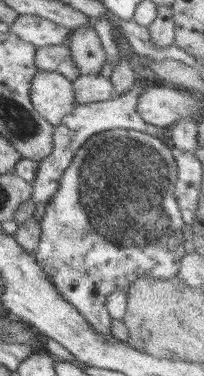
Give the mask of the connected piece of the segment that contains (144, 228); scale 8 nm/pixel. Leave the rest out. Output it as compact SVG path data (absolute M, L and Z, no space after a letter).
M114 128L105 130L91 136L86 142L76 151L72 162L68 168L62 173L60 184L56 195L50 200L50 204L44 210L44 217L39 221L41 229L39 244L37 251L34 254L35 262L38 267L47 275L47 278L52 282L54 288L58 290L58 294L70 302L84 320L92 326L93 330L106 342L112 343L115 337L111 334L110 314L106 310L106 299L120 288L126 290L134 280L151 277L159 280L169 280L178 276L181 259L185 256L184 237L182 229L185 224L182 222L181 213L177 203L175 202L174 189L176 189L176 179L178 179L178 168L176 168L176 158L174 149L170 149L162 140L158 140L155 136L150 136L147 132L139 130L126 130L123 128Z

